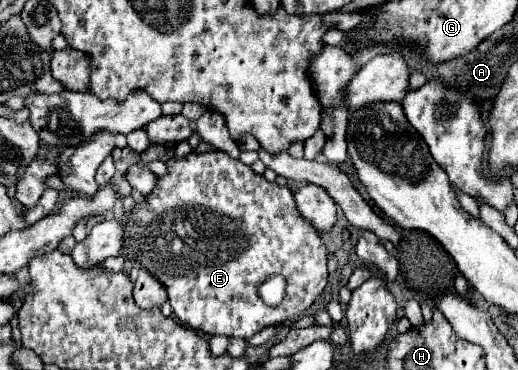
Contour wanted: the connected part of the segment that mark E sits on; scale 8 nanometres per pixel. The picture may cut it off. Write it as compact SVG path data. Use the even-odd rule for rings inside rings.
M209 150L201 154L191 152L185 158L169 158L167 172L169 174L157 180L153 192L145 196L145 202L135 204L133 216L125 220L121 256L143 266L165 286L173 314L181 320L181 324L205 334L249 340L267 326L277 326L299 318L321 296L327 284L325 244L315 228L297 216L299 212L295 212L295 200L287 186L267 182L241 160L235 160L221 150ZM159 224L165 224L167 230L163 238L153 234ZM169 234L171 238L173 234L181 238L181 250L169 250ZM273 274L283 276L287 282L285 298L275 308L267 306L259 298L259 286Z

